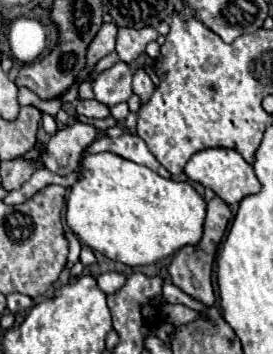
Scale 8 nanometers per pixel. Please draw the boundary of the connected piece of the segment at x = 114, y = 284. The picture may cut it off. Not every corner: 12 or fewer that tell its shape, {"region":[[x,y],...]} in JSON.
{"region":[[120,272],[98,276],[98,286],[106,294],[114,294],[124,286],[126,276]]}

